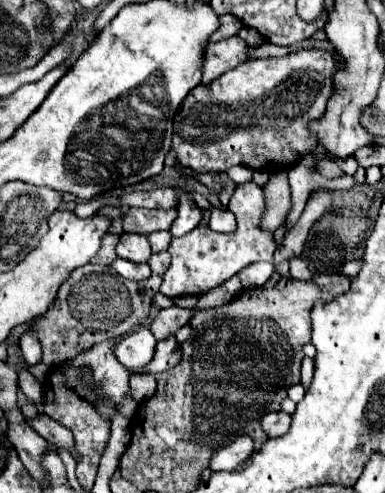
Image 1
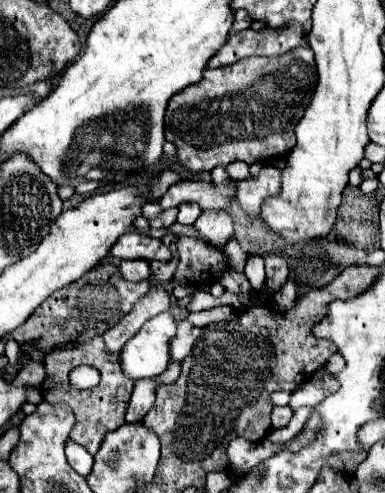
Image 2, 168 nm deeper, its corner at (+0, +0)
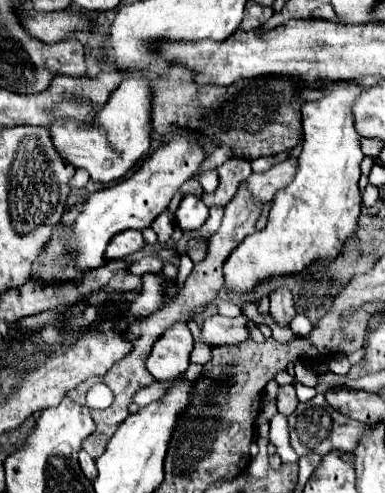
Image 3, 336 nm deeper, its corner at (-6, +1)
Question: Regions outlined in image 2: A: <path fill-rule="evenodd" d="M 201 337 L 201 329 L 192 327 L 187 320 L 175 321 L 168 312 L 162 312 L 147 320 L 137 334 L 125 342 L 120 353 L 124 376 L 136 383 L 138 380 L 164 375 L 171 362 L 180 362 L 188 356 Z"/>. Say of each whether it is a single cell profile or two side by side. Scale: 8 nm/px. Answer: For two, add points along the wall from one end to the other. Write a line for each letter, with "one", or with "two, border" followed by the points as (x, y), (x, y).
A: two, border (177, 322), (175, 334), (168, 343), (169, 357), (172, 361)

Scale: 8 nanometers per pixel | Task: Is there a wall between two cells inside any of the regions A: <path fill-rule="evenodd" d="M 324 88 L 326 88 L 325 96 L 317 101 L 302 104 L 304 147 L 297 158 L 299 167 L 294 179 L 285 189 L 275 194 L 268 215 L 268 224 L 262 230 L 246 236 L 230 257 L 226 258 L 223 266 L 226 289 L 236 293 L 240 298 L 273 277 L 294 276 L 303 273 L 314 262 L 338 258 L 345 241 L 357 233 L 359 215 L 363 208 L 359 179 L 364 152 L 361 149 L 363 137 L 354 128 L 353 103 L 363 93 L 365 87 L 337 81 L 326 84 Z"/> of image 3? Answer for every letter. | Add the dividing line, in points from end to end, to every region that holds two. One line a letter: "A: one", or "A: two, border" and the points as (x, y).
A: one

